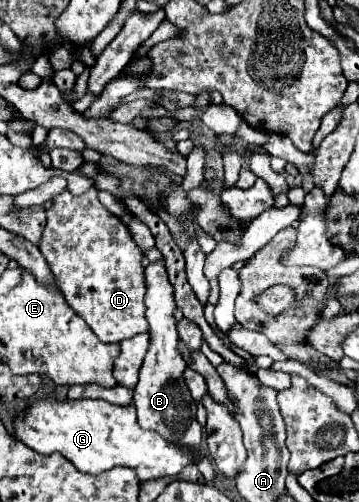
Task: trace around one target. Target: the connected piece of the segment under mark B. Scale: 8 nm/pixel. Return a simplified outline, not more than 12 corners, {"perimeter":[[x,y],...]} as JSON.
{"perimeter":[[163,260],[145,266],[151,346],[137,422],[185,448],[201,426],[183,378],[177,304]]}

